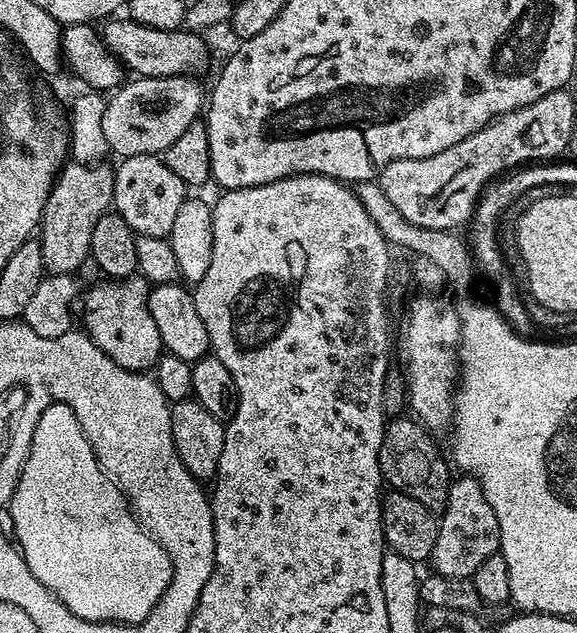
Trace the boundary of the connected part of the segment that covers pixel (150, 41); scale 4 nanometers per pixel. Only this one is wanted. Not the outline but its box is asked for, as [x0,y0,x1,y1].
[101,19,207,77]

